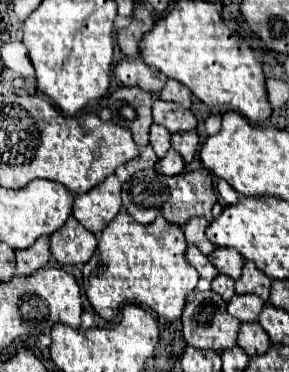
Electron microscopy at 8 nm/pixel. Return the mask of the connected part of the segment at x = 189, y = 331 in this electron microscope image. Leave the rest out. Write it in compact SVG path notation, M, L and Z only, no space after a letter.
M194 291L186 301L182 313L182 335L188 345L196 349L214 349L224 351L236 345L236 335L240 329L240 321L232 317L226 309L226 301L214 291Z

